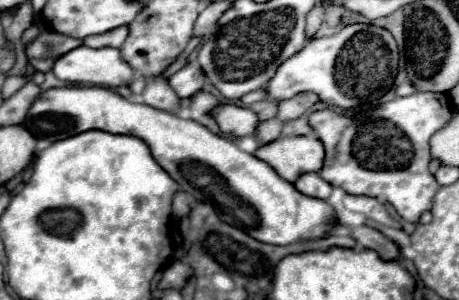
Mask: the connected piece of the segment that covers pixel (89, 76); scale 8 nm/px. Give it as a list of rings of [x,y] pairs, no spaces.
[[[80,45],[56,59],[52,65],[52,73],[66,83],[82,83],[82,85],[102,85],[102,87],[118,87],[130,83],[132,67],[124,63],[120,51],[114,47],[92,49]]]

